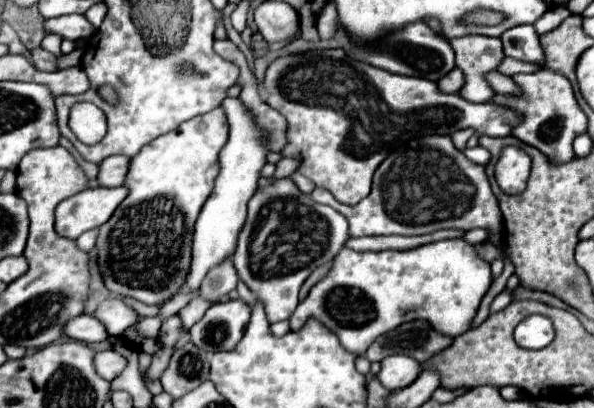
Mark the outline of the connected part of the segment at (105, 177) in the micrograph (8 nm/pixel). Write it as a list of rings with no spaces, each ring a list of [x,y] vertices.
[[[122,155],[106,157],[98,165],[98,177],[96,177],[98,185],[100,187],[120,187],[126,177],[128,161],[130,161],[130,157],[122,157]]]

